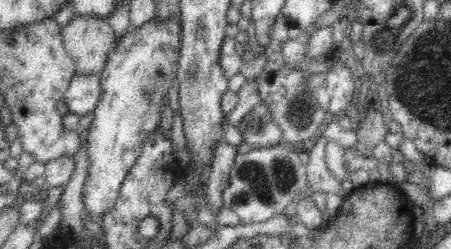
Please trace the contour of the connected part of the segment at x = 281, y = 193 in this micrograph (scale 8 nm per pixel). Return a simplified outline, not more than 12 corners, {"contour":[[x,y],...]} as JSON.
{"contour":[[283,142],[234,158],[223,207],[291,214],[306,164]]}

